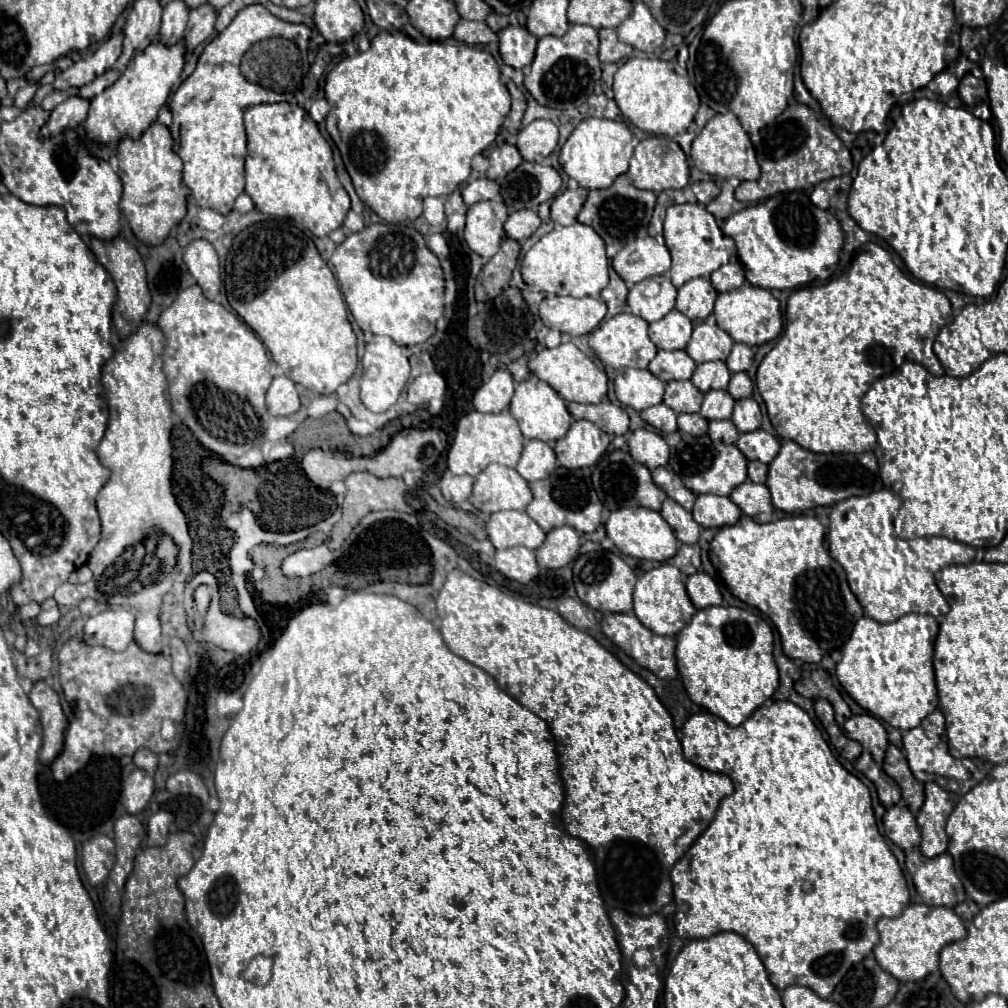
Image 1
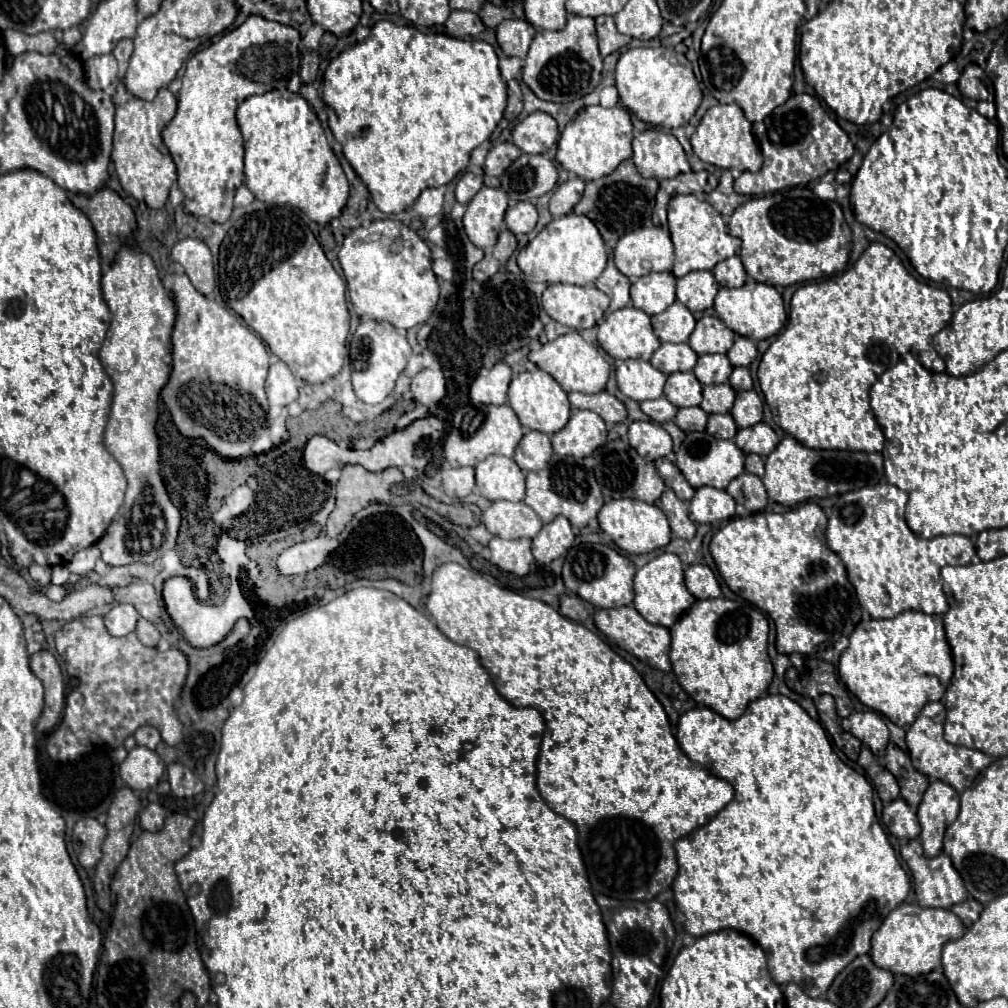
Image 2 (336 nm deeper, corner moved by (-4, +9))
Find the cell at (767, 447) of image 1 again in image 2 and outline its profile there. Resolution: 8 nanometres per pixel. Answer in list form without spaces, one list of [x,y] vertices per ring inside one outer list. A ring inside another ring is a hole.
[[[759,422],[753,428],[741,428],[735,436],[735,444],[745,454],[769,456],[775,450],[777,442],[779,442],[779,438],[777,438],[775,430],[765,422]]]

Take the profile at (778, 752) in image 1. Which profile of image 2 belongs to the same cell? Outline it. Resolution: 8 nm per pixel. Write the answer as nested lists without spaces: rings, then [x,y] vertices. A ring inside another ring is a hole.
[[[767,694],[767,696],[751,702],[749,708],[745,710],[745,714],[741,718],[737,718],[737,720],[725,720],[721,714],[713,712],[707,706],[693,708],[693,710],[685,712],[679,718],[677,742],[679,742],[681,750],[687,754],[689,760],[701,764],[711,774],[725,778],[735,788],[733,800],[709,824],[697,828],[695,832],[691,832],[691,834],[687,834],[687,836],[683,836],[683,838],[679,838],[675,842],[679,874],[677,874],[675,882],[673,882],[673,894],[675,894],[675,900],[677,900],[677,908],[685,914],[685,930],[695,938],[703,936],[703,934],[709,934],[709,932],[725,930],[725,928],[733,928],[737,932],[743,932],[763,948],[763,952],[769,958],[767,960],[769,962],[769,972],[771,972],[773,980],[779,986],[795,982],[795,984],[799,984],[803,988],[805,994],[809,994],[813,998],[825,996],[825,992],[829,990],[835,976],[851,960],[855,960],[857,956],[869,952],[871,938],[873,938],[875,930],[881,926],[881,920],[907,898],[911,888],[907,872],[901,868],[901,864],[897,860],[897,856],[895,856],[895,850],[889,844],[889,838],[887,838],[885,830],[877,822],[871,782],[867,777],[855,772],[853,768],[849,768],[847,764],[843,764],[839,760],[839,756],[833,752],[823,726],[817,720],[813,720],[797,702],[793,702],[793,700],[789,700],[787,696],[781,696],[781,694],[775,694],[775,696]]]

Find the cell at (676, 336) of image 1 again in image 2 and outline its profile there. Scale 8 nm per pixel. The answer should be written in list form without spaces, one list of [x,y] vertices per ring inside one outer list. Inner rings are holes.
[[[673,302],[665,312],[651,316],[655,336],[661,342],[687,342],[695,328],[695,318],[681,302]]]

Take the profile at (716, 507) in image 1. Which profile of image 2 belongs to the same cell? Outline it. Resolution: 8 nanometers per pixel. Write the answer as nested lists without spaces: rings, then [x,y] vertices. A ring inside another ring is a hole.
[[[703,486],[689,502],[689,518],[697,524],[719,522],[735,516],[735,500],[725,492],[711,486]]]

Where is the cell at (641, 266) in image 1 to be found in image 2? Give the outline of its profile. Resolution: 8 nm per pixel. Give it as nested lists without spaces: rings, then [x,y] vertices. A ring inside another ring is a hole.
[[[641,226],[615,246],[615,266],[625,276],[645,276],[649,272],[667,272],[673,266],[674,246],[669,232],[661,226]]]

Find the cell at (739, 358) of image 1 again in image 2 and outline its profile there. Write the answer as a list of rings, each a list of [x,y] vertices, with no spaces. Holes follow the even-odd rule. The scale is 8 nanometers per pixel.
[[[737,336],[735,344],[727,352],[727,356],[729,356],[733,366],[749,366],[755,360],[755,356],[757,356],[757,344],[751,338]]]

